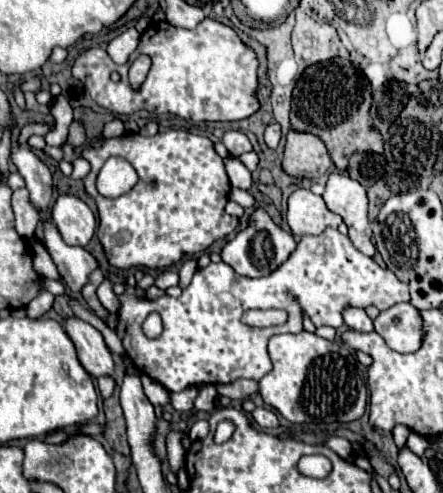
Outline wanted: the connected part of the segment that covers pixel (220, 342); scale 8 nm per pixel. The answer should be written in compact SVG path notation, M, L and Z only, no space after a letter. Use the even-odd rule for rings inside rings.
M341 223L338 230L326 228L318 236L302 236L296 250L290 254L286 262L282 262L274 272L262 278L246 278L236 274L226 262L210 262L206 268L196 270L190 286L182 290L178 298L172 298L168 294L148 300L148 298L138 298L134 294L134 288L124 284L124 294L118 296L120 300L120 310L118 310L118 322L116 322L116 334L122 340L126 354L134 362L134 366L162 384L170 392L180 392L190 386L200 386L200 384L228 384L240 378L252 378L260 380L264 374L272 370L272 362L266 350L266 344L270 336L282 334L282 332L302 332L302 312L308 312L312 318L314 326L332 326L340 328L344 324L342 312L350 306L354 308L368 308L376 306L378 310L386 310L388 306L396 302L410 302L410 292L408 292L408 282L402 282L396 278L396 274L388 268L382 268L376 264L374 258L362 254L348 236L348 228L345 223ZM250 308L280 308L288 312L288 322L284 326L274 326L274 328L252 328L242 324L242 314ZM150 312L158 312L162 322L164 322L164 332L160 338L150 340L142 332L142 322Z

